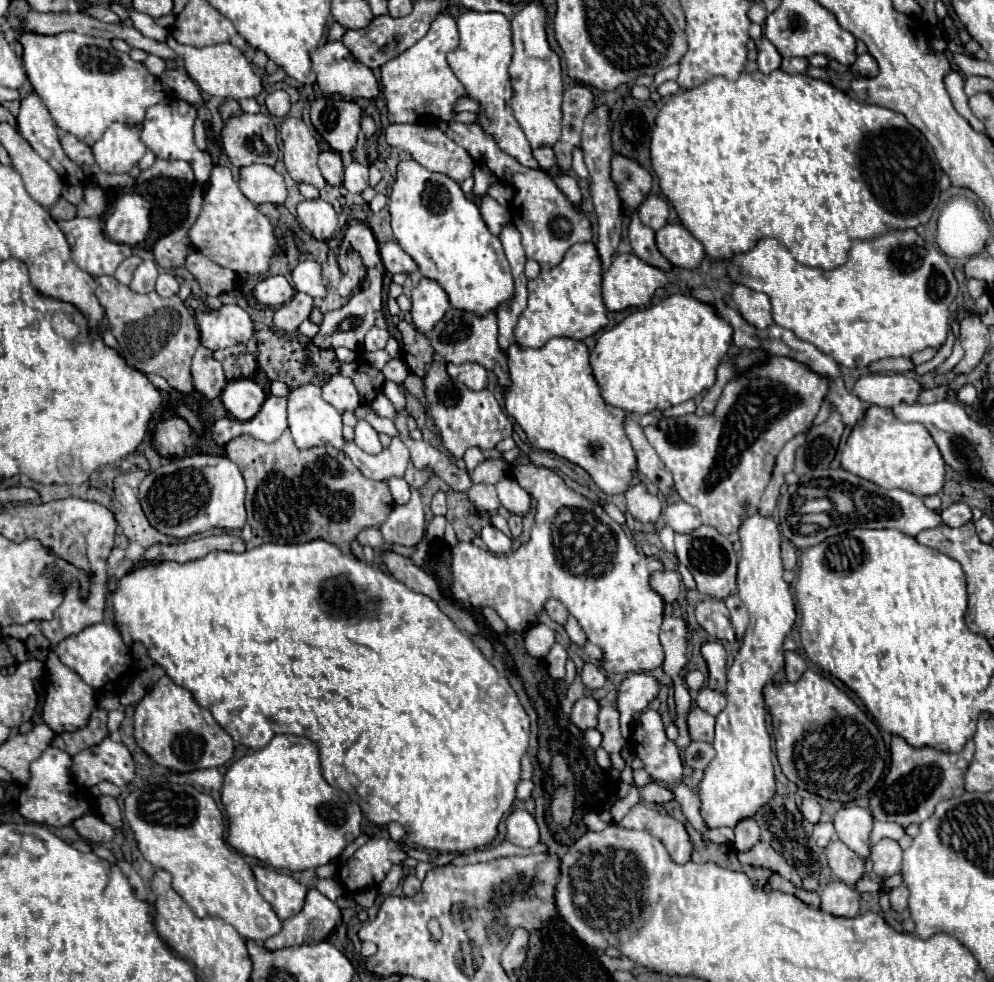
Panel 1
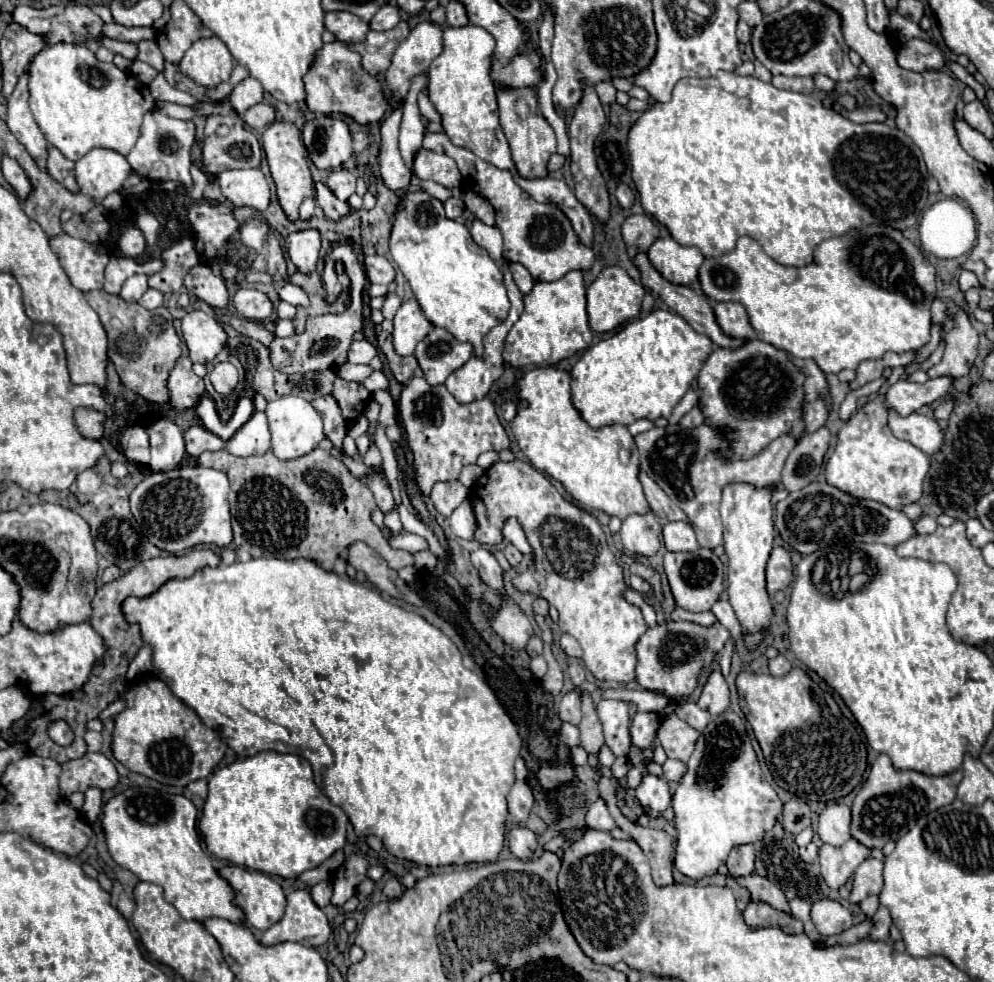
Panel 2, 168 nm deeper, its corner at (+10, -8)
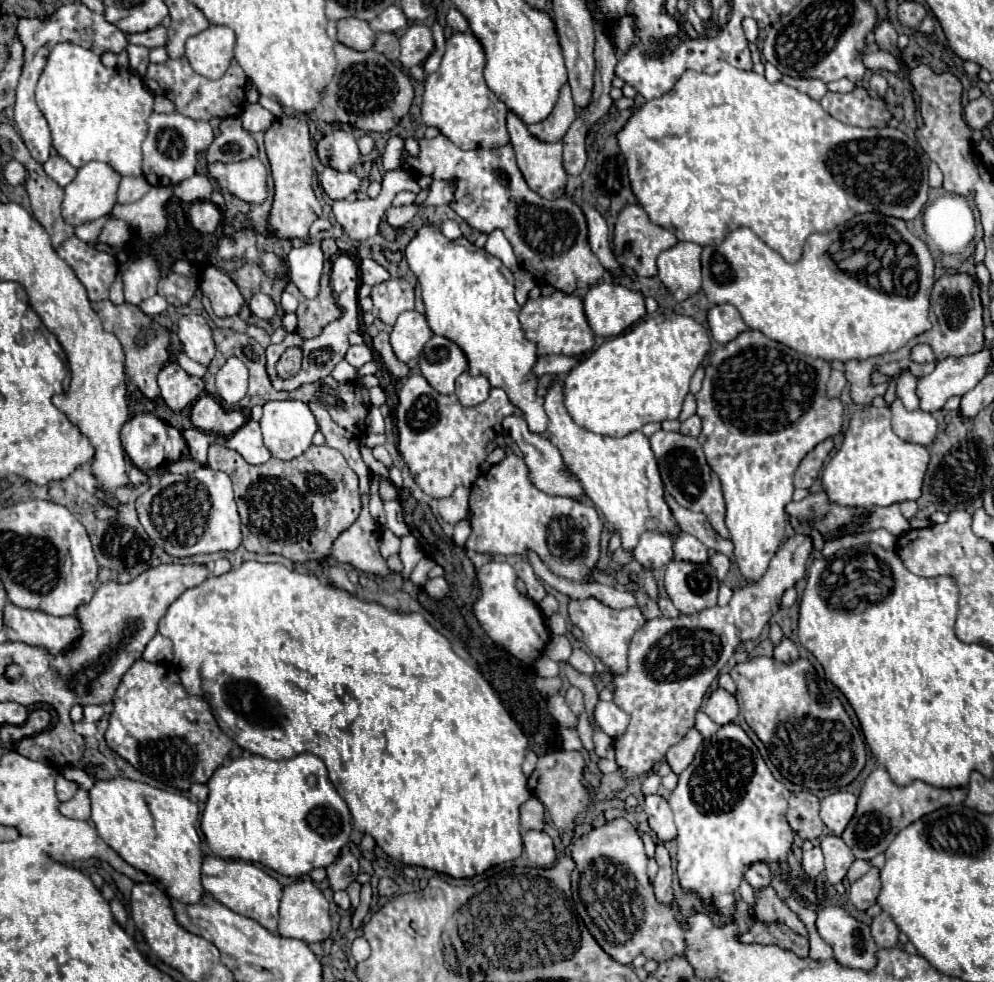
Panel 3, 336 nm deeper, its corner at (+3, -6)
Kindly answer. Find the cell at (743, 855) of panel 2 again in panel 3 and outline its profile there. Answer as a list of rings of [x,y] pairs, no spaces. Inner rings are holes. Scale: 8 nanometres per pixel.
[[[754,862],[746,868],[744,878],[750,882],[750,886],[754,890],[758,890],[760,886],[768,886],[770,884],[770,870],[766,862]]]

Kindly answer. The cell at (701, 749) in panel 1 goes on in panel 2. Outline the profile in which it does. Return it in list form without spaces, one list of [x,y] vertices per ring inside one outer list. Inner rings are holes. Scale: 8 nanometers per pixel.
[[[667,760],[663,764],[663,780],[679,782],[683,778],[683,774],[685,774],[685,768],[687,766],[683,762],[679,762],[679,760]]]

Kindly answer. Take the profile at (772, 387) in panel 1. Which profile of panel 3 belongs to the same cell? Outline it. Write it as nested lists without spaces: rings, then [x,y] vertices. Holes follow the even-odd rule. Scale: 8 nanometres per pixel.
[[[658,430],[650,436],[650,446],[652,446],[652,452],[658,462],[664,490],[668,494],[672,494],[680,506],[694,510],[694,512],[704,512],[706,518],[710,520],[712,528],[722,538],[730,538],[730,532],[726,530],[724,514],[722,514],[722,484],[720,484],[716,472],[708,466],[702,444],[694,436],[686,436],[682,432]]]

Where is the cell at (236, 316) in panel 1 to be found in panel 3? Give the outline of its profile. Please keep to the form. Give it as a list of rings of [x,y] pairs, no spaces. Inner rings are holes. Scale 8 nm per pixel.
[[[186,314],[178,322],[182,352],[192,360],[208,366],[216,354],[216,342],[208,320],[202,314]]]

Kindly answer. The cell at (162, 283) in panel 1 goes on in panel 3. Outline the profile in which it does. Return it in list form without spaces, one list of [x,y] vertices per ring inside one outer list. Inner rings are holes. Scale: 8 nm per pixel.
[[[154,294],[154,296],[146,298],[144,302],[140,302],[140,308],[142,308],[146,314],[162,314],[162,312],[166,312],[168,302],[166,302],[164,296]]]

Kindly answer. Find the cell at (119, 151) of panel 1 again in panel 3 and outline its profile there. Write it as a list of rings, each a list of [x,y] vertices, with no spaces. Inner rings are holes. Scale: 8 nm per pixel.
[[[92,160],[92,162],[88,162],[88,164],[84,164],[84,166],[78,170],[76,180],[72,180],[72,182],[64,188],[66,196],[64,196],[64,202],[62,202],[62,216],[64,216],[70,224],[78,226],[78,224],[88,222],[88,220],[92,220],[92,218],[100,218],[100,216],[110,214],[112,206],[116,204],[116,192],[118,192],[120,180],[122,180],[122,176],[120,176],[110,164],[106,164],[106,162],[96,162],[96,160]]]

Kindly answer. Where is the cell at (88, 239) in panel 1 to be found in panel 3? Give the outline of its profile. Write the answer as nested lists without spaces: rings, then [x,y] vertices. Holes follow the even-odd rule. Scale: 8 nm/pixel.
[[[76,236],[62,242],[56,252],[66,264],[72,266],[78,280],[86,286],[90,300],[108,298],[108,290],[118,272],[118,262],[112,254],[98,252]]]

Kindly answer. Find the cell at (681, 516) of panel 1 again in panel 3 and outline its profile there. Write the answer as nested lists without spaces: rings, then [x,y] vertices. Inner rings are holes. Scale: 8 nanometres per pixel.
[[[680,532],[674,538],[674,558],[686,560],[686,562],[706,562],[708,560],[708,548],[696,536]]]

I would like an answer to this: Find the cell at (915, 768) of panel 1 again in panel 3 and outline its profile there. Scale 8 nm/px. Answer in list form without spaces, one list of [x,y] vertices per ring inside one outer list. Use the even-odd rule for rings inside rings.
[[[878,766],[868,778],[866,784],[858,796],[858,808],[856,814],[852,818],[852,822],[848,824],[848,828],[842,834],[842,840],[852,848],[856,858],[864,858],[870,860],[876,854],[884,852],[892,840],[898,836],[900,830],[904,830],[906,826],[914,824],[916,820],[920,820],[922,816],[938,810],[940,806],[956,806],[962,804],[966,800],[966,786],[960,788],[936,788],[930,786],[922,780],[914,780],[908,786],[900,786],[894,784],[890,774],[886,772],[884,766]]]

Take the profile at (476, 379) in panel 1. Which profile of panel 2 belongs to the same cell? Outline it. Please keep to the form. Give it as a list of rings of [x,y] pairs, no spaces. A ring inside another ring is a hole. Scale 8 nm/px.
[[[509,262],[503,264],[503,274],[505,274],[505,286],[507,286],[507,292],[509,292],[509,300],[511,300],[511,310],[509,310],[507,320],[505,320],[503,324],[495,326],[495,328],[485,336],[485,358],[475,358],[475,356],[471,356],[469,362],[465,362],[459,370],[455,370],[455,372],[447,378],[447,382],[445,382],[445,386],[449,388],[449,392],[455,396],[455,400],[457,400],[459,404],[469,404],[469,402],[473,402],[473,400],[481,400],[483,396],[487,396],[491,384],[503,374],[503,356],[501,356],[501,352],[503,352],[503,342],[505,342],[505,336],[507,336],[509,328],[519,320],[519,316],[521,316],[521,312],[523,312],[523,294],[519,292],[519,288],[515,286],[515,282],[513,282],[513,278],[511,278]]]

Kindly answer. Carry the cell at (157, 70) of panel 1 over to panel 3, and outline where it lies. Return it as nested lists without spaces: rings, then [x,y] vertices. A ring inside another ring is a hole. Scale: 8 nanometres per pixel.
[[[186,58],[168,60],[164,64],[148,64],[144,74],[148,80],[156,80],[164,94],[176,104],[176,110],[194,120],[210,120],[210,118],[228,118],[238,116],[244,108],[244,84],[246,74],[238,62],[232,62],[228,72],[220,80],[208,80],[202,74],[194,72]]]

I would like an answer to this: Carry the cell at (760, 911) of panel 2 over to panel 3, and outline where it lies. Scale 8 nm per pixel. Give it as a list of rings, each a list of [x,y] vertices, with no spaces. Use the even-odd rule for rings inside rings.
[[[756,920],[752,928],[740,936],[742,942],[778,944],[792,950],[798,956],[808,956],[808,936],[800,936],[782,922],[762,922]]]

